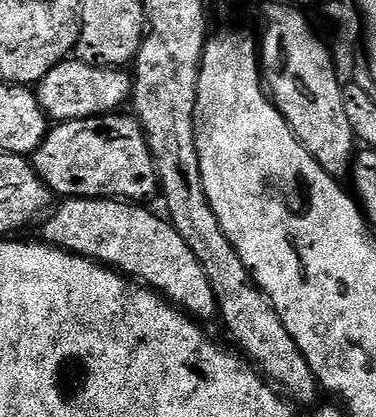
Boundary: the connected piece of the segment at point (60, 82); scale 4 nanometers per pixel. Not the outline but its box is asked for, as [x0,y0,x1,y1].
[35,58,133,123]

